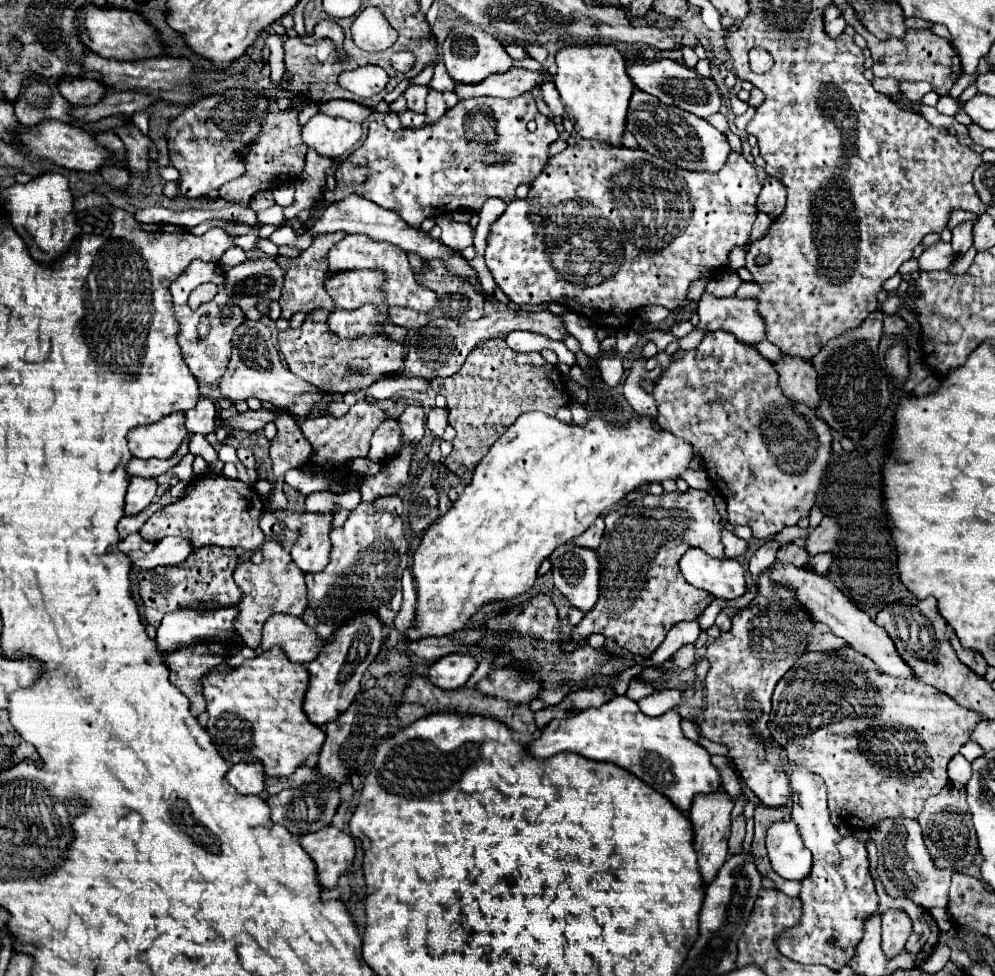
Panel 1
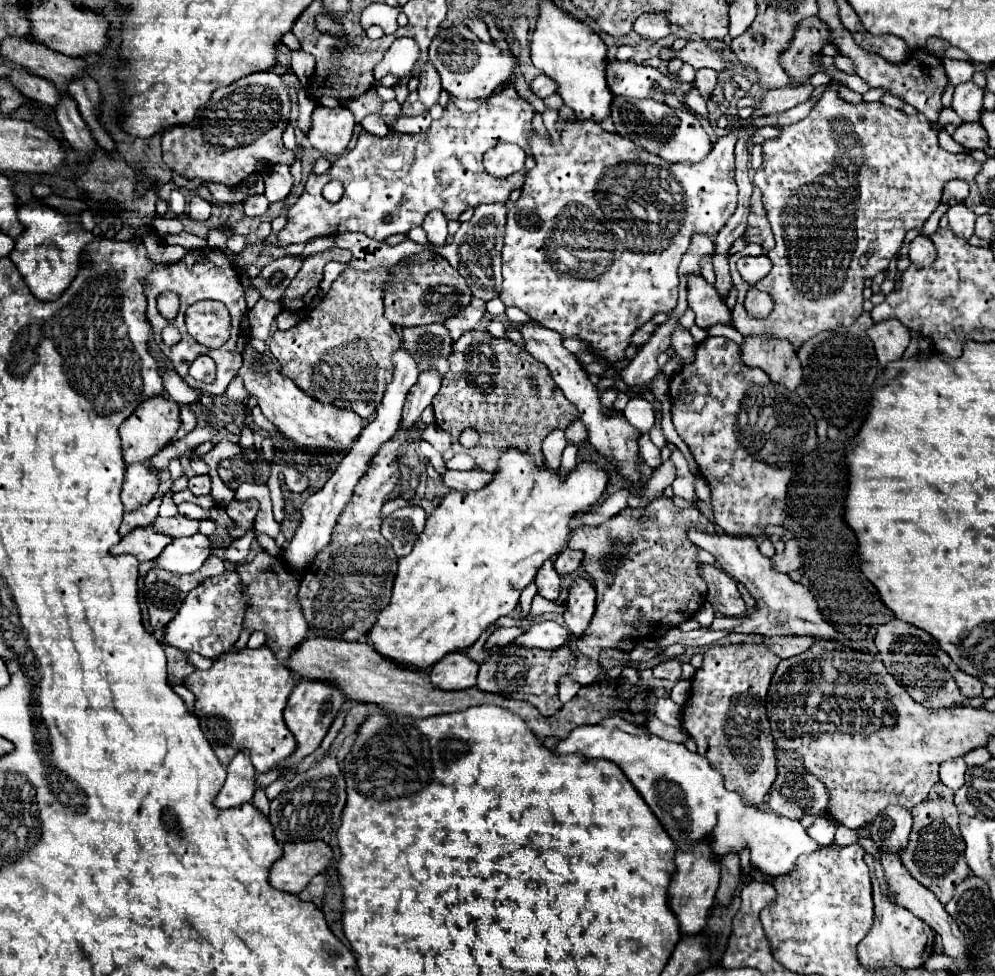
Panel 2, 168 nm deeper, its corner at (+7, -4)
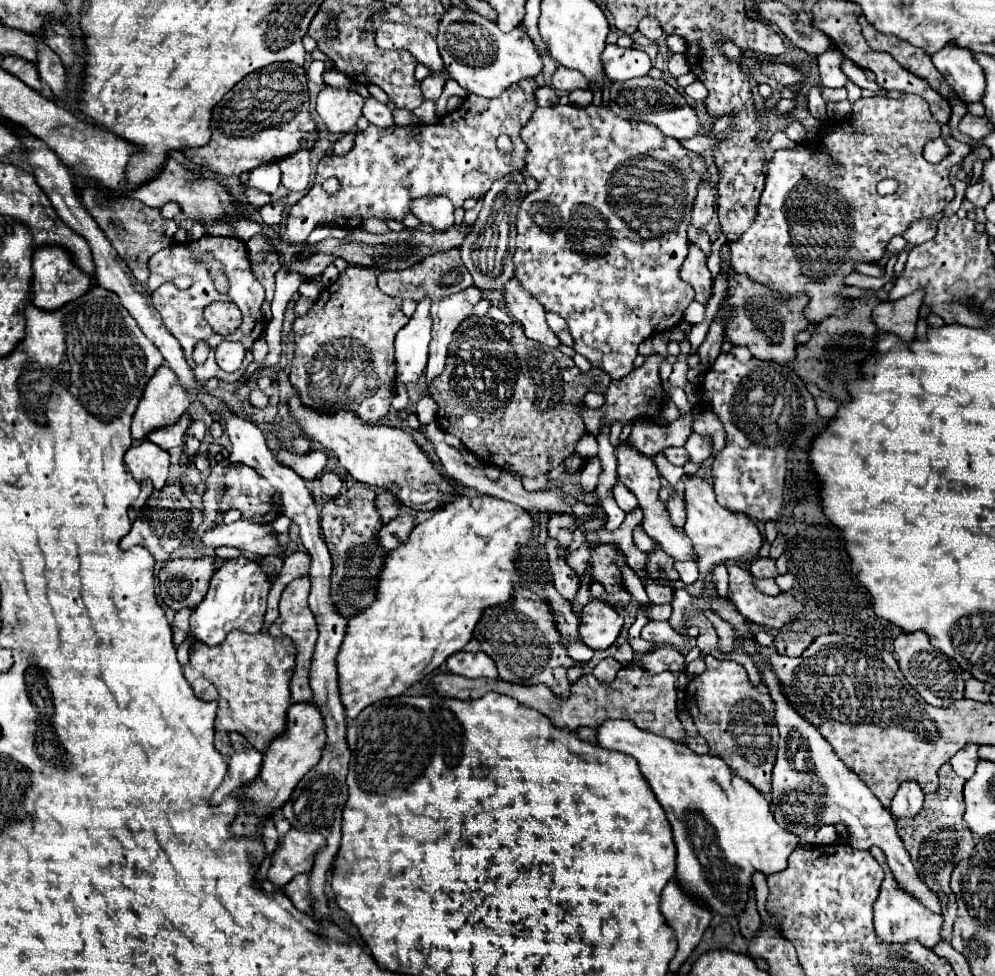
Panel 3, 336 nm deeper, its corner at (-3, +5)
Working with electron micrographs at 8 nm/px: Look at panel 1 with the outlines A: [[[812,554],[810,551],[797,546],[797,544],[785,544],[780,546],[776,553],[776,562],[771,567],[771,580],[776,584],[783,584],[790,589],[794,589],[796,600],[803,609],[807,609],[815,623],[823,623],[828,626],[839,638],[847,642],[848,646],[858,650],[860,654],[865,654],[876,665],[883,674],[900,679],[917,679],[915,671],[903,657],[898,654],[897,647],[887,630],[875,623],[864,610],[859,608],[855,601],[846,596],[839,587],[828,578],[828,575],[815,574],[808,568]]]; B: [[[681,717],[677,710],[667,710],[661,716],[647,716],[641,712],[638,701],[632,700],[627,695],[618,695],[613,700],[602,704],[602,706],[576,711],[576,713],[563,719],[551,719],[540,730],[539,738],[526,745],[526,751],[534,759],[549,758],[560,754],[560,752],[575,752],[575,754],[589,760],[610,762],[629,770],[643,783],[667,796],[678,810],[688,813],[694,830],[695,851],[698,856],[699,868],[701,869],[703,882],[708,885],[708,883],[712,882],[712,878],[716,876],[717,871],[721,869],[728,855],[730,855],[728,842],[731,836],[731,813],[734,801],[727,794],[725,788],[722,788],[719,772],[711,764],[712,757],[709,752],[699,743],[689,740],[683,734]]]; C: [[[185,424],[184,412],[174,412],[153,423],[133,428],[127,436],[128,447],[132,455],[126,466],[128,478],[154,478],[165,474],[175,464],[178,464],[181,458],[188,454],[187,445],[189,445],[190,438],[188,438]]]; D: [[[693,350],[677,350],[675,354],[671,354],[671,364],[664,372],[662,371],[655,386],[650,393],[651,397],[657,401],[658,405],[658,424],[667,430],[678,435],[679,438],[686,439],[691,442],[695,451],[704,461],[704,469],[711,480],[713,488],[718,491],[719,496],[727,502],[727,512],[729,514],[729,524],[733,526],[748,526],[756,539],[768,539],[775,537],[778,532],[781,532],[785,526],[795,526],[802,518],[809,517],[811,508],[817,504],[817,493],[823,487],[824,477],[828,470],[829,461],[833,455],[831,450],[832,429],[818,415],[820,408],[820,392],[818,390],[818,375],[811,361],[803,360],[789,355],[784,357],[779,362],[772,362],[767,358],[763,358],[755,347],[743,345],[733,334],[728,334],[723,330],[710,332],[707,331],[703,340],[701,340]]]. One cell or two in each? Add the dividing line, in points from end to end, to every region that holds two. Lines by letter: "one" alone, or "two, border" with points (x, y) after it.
A: two, border (776, 562), (787, 562), (798, 567), (808, 568)
B: two, border (721, 787), (710, 793), (698, 793), (692, 799), (688, 812)
C: two, border (187, 437), (175, 455), (166, 459), (132, 457)
D: two, border (775, 363), (778, 386), (782, 393), (794, 402), (802, 402), (808, 408), (817, 411)

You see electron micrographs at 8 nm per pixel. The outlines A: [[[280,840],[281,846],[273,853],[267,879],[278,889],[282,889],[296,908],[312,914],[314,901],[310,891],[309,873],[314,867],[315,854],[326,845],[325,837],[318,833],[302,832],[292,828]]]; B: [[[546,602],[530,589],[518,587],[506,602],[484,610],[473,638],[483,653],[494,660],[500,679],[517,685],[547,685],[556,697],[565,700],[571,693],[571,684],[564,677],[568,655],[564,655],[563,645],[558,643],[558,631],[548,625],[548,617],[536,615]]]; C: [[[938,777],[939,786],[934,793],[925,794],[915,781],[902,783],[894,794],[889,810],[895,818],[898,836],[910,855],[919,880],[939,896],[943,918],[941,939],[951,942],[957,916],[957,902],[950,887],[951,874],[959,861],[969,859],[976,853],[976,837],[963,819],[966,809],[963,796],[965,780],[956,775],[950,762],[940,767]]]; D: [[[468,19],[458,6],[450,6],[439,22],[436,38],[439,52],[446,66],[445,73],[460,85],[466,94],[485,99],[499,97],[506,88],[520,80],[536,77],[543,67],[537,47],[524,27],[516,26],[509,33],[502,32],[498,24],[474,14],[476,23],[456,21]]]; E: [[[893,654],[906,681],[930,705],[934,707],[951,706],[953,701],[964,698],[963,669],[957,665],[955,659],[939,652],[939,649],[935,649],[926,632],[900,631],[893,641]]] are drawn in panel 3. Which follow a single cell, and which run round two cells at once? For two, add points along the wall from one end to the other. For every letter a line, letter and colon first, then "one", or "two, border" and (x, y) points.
A: two, border (308, 874), (298, 873), (281, 888)
B: one
C: two, border (925, 794), (922, 806), (914, 816), (895, 819)
D: one
E: one

